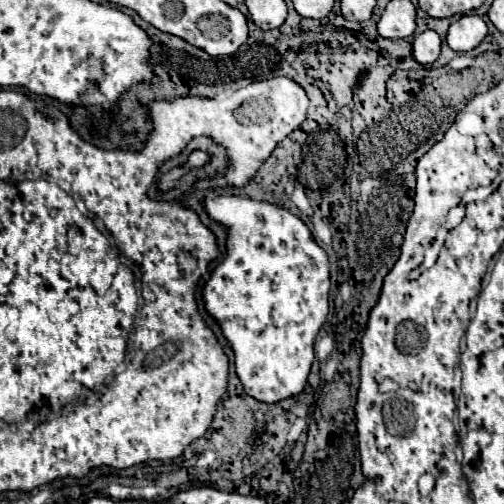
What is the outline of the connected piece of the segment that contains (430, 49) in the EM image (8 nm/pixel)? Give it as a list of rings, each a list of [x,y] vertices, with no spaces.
[[[435,31],[419,33],[415,35],[413,41],[413,57],[423,65],[431,65],[439,57],[439,47],[441,47],[441,39]]]

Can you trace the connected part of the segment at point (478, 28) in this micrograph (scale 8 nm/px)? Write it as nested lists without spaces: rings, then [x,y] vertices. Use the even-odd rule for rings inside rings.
[[[463,15],[461,19],[453,21],[447,33],[447,43],[453,51],[465,53],[475,49],[483,37],[487,35],[487,25],[477,15]]]

